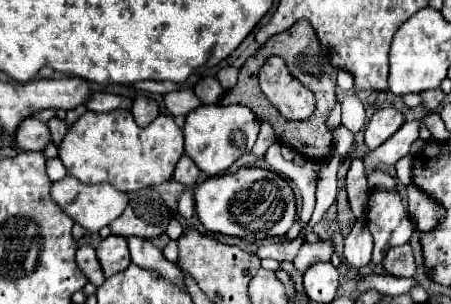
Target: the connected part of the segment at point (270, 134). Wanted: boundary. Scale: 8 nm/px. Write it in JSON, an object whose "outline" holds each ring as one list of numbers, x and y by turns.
{"outline":[[261,122,261,132,259,132,259,138,257,138,257,142,255,142,255,146,253,146,253,154,261,154,263,150,267,150,273,142,275,142,277,138,275,138,275,132,273,132,273,128,269,126,269,122]]}

